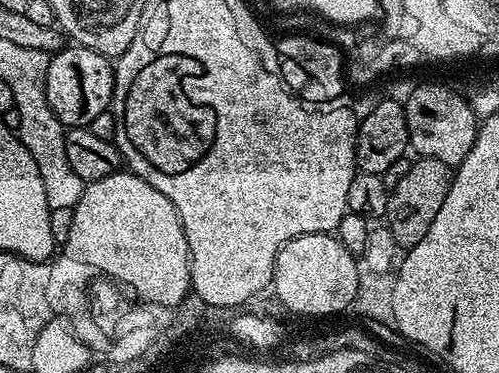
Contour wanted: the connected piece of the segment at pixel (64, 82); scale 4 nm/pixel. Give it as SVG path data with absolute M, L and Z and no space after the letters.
M64 47L47 62L47 102L64 127L90 126L97 115L112 108L115 95L115 70L112 62L97 51Z

